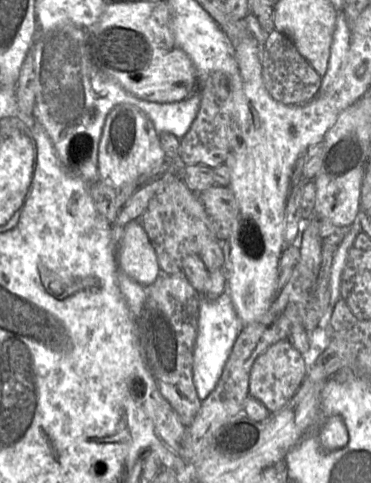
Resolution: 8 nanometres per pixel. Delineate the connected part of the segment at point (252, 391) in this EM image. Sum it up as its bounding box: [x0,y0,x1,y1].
[249,340,308,413]

